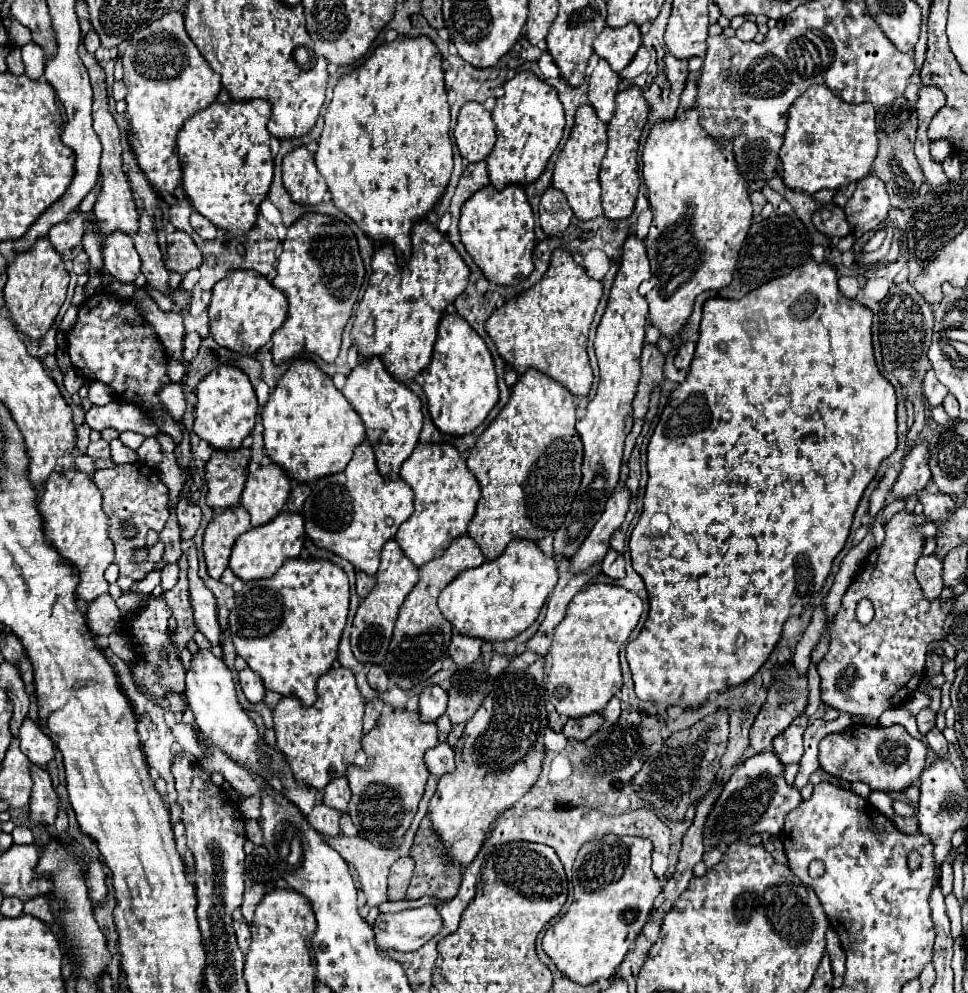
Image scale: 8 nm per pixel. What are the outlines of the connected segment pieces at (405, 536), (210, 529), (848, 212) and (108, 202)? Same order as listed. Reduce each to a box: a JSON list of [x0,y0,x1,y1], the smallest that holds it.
[[395,443,481,567],[203,505,249,579],[843,175,889,237],[79,19,139,235]]

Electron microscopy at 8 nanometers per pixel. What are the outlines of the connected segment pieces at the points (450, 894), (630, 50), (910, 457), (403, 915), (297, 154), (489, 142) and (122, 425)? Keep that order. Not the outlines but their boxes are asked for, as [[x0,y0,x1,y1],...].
[[405,815,461,901],[593,23,641,73],[893,441,931,499],[373,905,443,951],[283,147,327,205],[453,103,495,163],[87,401,159,437]]

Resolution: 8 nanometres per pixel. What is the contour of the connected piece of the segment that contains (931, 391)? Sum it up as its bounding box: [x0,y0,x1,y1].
[923,371,949,407]

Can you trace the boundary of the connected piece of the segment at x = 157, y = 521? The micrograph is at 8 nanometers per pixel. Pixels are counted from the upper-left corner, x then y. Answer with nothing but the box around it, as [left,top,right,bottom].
[93,461,169,581]

